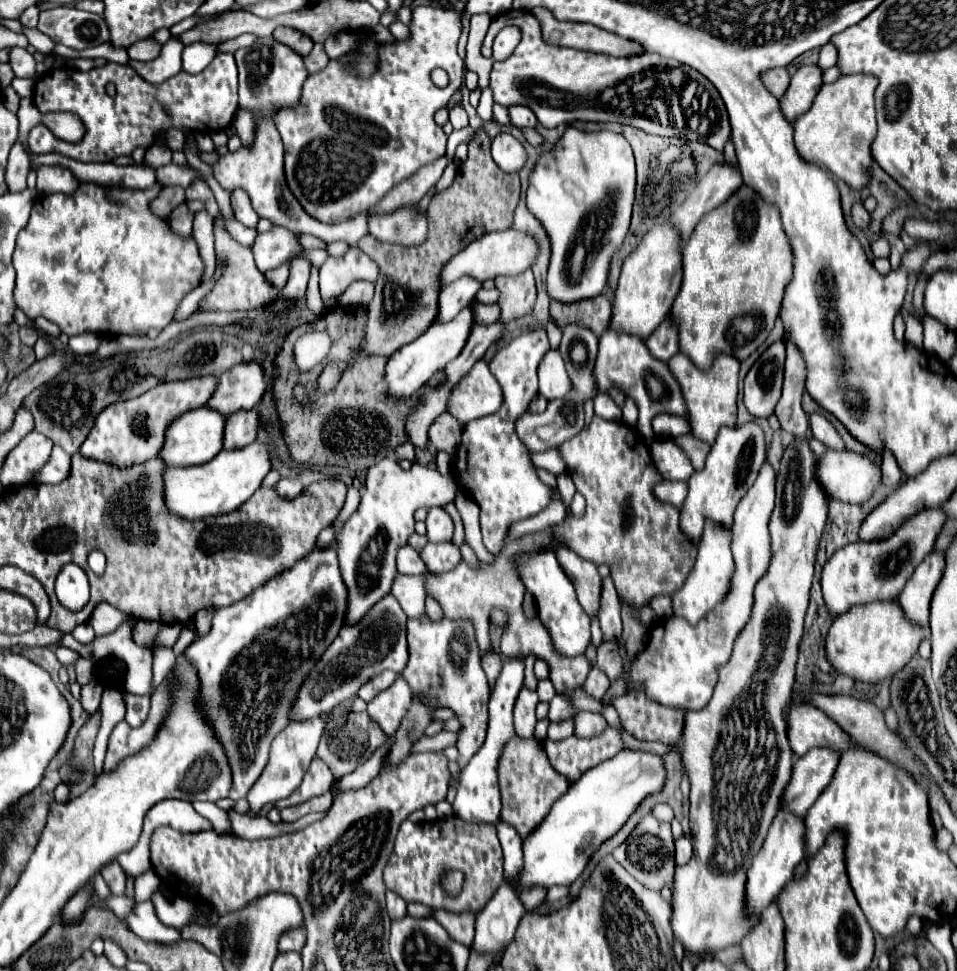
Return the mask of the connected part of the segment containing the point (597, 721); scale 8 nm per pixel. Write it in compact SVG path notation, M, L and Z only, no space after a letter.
M578 713L574 721L576 721L576 737L596 737L608 727L602 713Z

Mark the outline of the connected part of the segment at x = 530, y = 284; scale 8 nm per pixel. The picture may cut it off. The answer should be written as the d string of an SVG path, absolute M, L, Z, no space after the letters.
M524 271L514 277L496 277L496 289L500 291L500 321L508 323L532 311L536 301L536 285L532 271Z

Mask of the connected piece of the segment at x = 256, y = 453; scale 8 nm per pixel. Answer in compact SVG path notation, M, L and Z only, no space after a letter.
M254 441L248 447L220 451L212 461L194 467L170 467L164 475L166 483L166 505L184 519L204 519L210 515L232 513L244 501L248 501L256 489L262 485L262 479L270 473L272 459L264 443Z

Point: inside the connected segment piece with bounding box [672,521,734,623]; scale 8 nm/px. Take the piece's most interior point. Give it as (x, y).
(708, 583)

